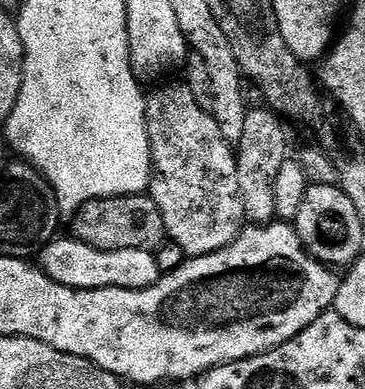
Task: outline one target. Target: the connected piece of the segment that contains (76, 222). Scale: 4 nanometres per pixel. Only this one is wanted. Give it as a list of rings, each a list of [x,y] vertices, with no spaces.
[[[123,194],[117,198],[95,198],[78,207],[71,215],[71,237],[82,244],[90,244],[90,248],[98,248],[106,252],[119,250],[151,250],[160,249],[166,241],[162,212],[158,212],[158,204],[147,194]]]

